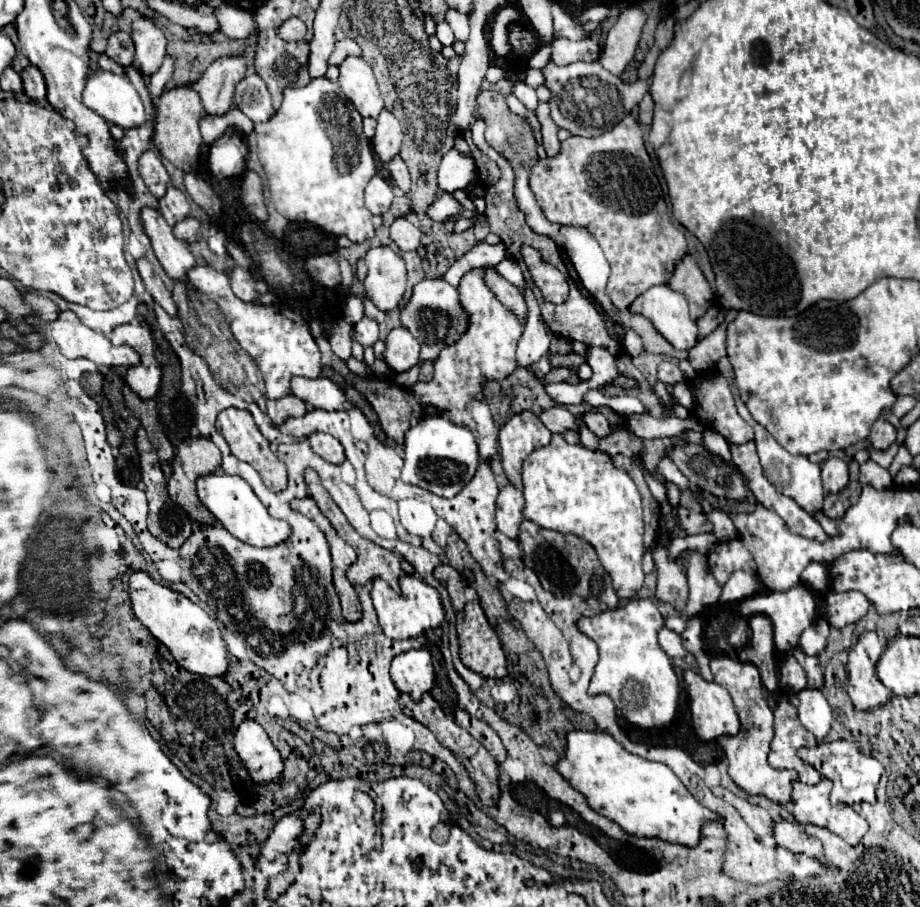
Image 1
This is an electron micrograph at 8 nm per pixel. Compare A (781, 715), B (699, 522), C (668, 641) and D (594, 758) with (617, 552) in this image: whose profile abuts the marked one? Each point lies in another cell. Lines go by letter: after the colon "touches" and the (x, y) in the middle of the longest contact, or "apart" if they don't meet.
A: apart
B: apart
C: apart
D: apart

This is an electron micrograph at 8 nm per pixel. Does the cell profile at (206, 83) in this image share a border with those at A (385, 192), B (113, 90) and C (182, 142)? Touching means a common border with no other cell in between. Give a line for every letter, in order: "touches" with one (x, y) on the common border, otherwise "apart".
A: apart
B: apart
C: touches (198, 96)

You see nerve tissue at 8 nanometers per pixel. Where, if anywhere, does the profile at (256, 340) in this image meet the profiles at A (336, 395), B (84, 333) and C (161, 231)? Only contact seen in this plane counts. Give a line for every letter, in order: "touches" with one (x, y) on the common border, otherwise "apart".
A: touches (303, 377)
B: apart
C: touches (187, 271)

